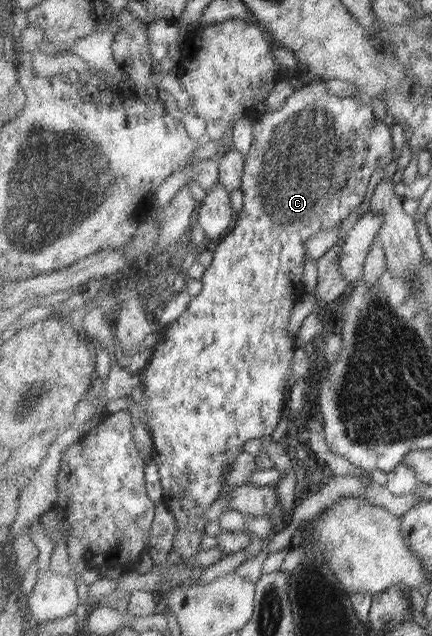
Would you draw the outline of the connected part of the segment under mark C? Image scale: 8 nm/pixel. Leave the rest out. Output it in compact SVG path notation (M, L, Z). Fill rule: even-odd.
M324 81L312 82L312 84L295 91L285 101L281 109L268 110L261 117L256 119L254 130L252 131L253 142L250 151L246 154L246 166L242 177L241 191L243 193L244 206L237 214L232 231L220 240L213 252L213 260L207 268L202 279L202 290L200 294L193 296L187 308L175 317L170 317L168 324L162 329L158 337L156 349L153 351L144 370L140 373L142 377L143 408L151 420L151 433L154 453L151 459L157 462L161 474L161 483L164 486L163 503L168 505L173 517L177 531L173 546L179 554L179 561L193 557L197 551L201 551L201 541L205 535L207 520L201 518L201 513L211 507L225 485L225 469L228 465L235 463L235 459L243 453L245 443L251 439L259 439L265 435L271 435L283 415L286 401L285 394L288 387L288 376L291 371L291 364L294 363L295 338L289 333L289 326L297 302L307 294L304 285L304 269L308 260L306 248L307 240L317 235L324 229L333 229L345 222L345 217L359 210L359 206L365 201L365 195L369 191L371 175L379 168L384 168L393 161L395 157L395 145L393 145L393 135L391 126L386 125L383 120L373 117L373 107L368 103L359 101L353 96L349 98L333 95Z

